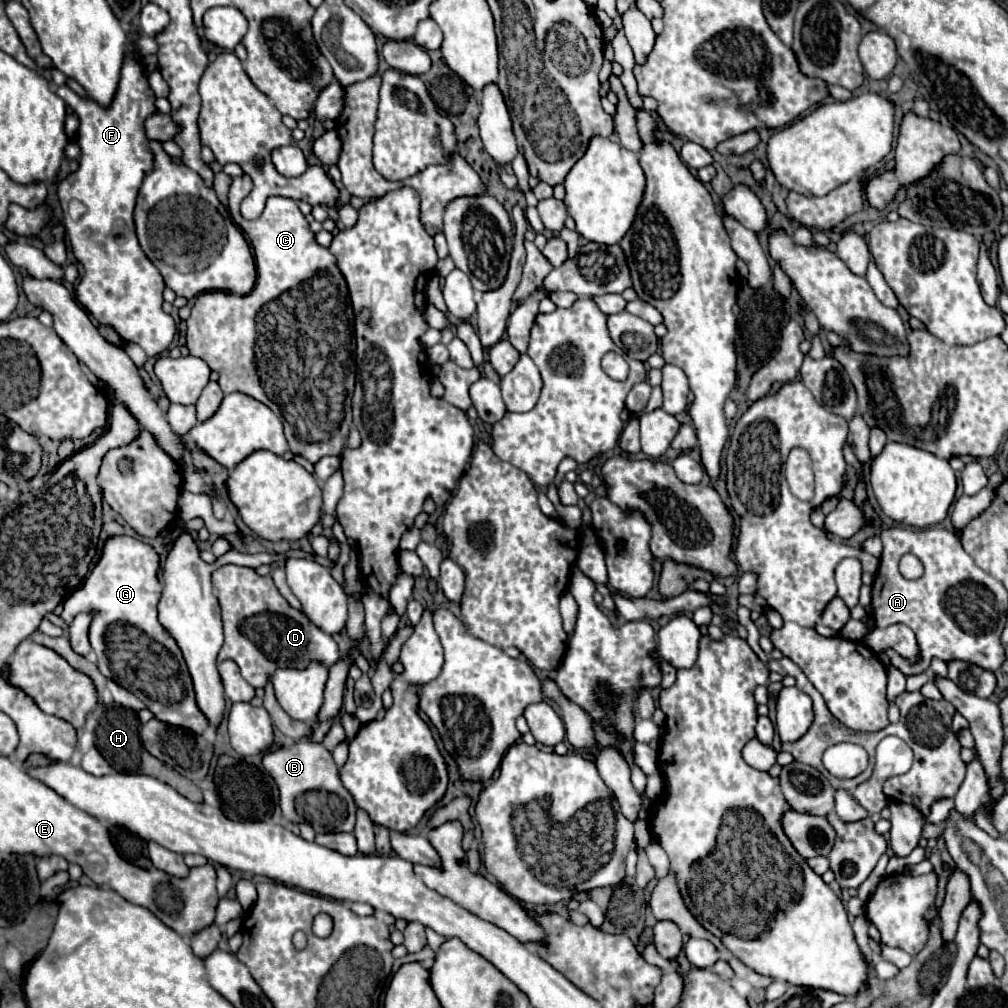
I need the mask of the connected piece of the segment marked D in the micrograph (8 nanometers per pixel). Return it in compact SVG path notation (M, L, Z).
M223 565L217 567L213 571L213 587L217 591L219 597L219 605L221 605L221 615L225 621L225 643L217 655L217 663L221 661L235 661L241 669L243 679L251 685L251 687L265 687L269 677L277 671L277 669L305 669L309 663L317 661L323 667L331 667L341 659L339 647L333 641L331 635L323 633L319 627L315 627L307 615L303 615L303 611L291 607L287 603L287 599L277 591L271 575L261 577L255 569L251 567L239 567L239 565Z

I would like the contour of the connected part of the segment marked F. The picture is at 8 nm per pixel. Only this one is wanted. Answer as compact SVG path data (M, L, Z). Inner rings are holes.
M129 45L129 53L125 57L123 69L121 69L119 89L117 89L115 99L113 99L109 109L99 107L91 99L81 99L67 85L57 87L55 93L75 111L75 115L81 121L79 133L77 133L77 143L81 147L79 169L75 173L71 173L65 181L59 183L59 201L61 201L61 207L63 207L63 223L67 227L67 235L69 235L73 253L83 263L83 269L85 269L85 275L81 277L81 281L75 289L75 295L77 295L79 303L101 325L113 327L123 341L137 343L149 357L161 355L173 343L173 339L177 335L177 325L175 325L173 317L161 309L165 281L163 281L161 273L157 271L157 267L145 257L145 253L143 253L143 249L137 241L135 221L133 221L133 211L135 211L135 201L137 201L139 187L141 187L147 171L151 171L151 167L153 167L153 155L149 153L149 147L147 147L149 141L147 141L145 131L143 131L143 121L155 111L155 105L153 105L155 95L149 89L149 83L143 75L143 69L141 69L141 61L133 53L131 45ZM71 199L79 199L87 207L87 213L83 217L79 217L77 221L73 221L67 215L67 205L69 205Z

